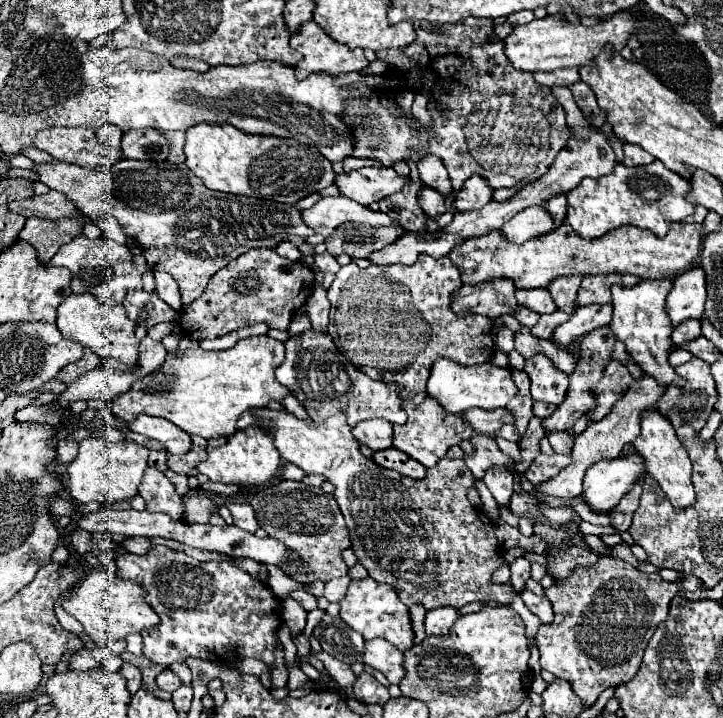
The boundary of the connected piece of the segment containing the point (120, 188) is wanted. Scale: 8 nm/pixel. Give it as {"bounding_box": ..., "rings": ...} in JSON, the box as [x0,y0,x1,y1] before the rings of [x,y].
{"bounding_box":[35,159,313,305],"rings":[[[123,159],[111,167],[93,167],[85,169],[79,165],[69,165],[61,161],[53,161],[49,165],[37,165],[35,171],[39,173],[39,181],[45,183],[49,189],[63,193],[71,199],[91,221],[99,221],[103,213],[113,215],[123,231],[135,239],[141,249],[143,257],[151,271],[165,271],[169,273],[183,297],[183,305],[195,301],[203,289],[207,287],[213,273],[229,265],[241,253],[261,247],[277,247],[291,235],[313,235],[313,229],[305,225],[301,217],[301,209],[287,203],[277,203],[271,199],[255,199],[255,197],[241,197],[241,195],[227,195],[211,191],[203,185],[199,177],[195,177],[183,163],[169,165],[169,163],[151,163],[151,161],[137,161],[137,159]]]}

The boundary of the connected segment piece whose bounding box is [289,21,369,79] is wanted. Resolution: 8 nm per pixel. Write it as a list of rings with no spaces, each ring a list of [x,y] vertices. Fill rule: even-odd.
[[[309,21],[305,23],[299,33],[291,37],[291,47],[303,53],[303,61],[297,63],[297,77],[305,79],[311,73],[325,71],[331,75],[341,75],[349,71],[363,71],[369,67],[369,61],[363,49],[349,49],[343,43],[333,41],[325,31]]]

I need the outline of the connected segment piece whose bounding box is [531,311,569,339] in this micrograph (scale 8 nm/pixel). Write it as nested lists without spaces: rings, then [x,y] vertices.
[[[555,311],[555,313],[551,313],[551,315],[541,315],[541,317],[539,317],[539,323],[531,329],[531,333],[533,333],[535,337],[541,337],[541,339],[551,339],[553,329],[555,329],[559,323],[567,321],[567,319],[569,319],[569,315],[563,313],[563,311]]]

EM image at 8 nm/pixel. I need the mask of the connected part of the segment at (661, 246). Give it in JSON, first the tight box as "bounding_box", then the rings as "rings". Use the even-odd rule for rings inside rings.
{"bounding_box":[449,223,703,289],"rings":[[[563,223],[557,231],[533,237],[523,245],[511,245],[501,237],[501,231],[491,231],[483,237],[467,239],[463,245],[449,253],[449,259],[461,271],[465,285],[477,285],[493,279],[511,279],[517,289],[549,287],[553,277],[563,275],[599,275],[599,273],[629,273],[639,279],[675,279],[685,273],[697,261],[703,243],[703,223],[675,225],[663,239],[649,229],[637,229],[623,225],[605,233],[597,241],[585,241],[569,223]]]}

